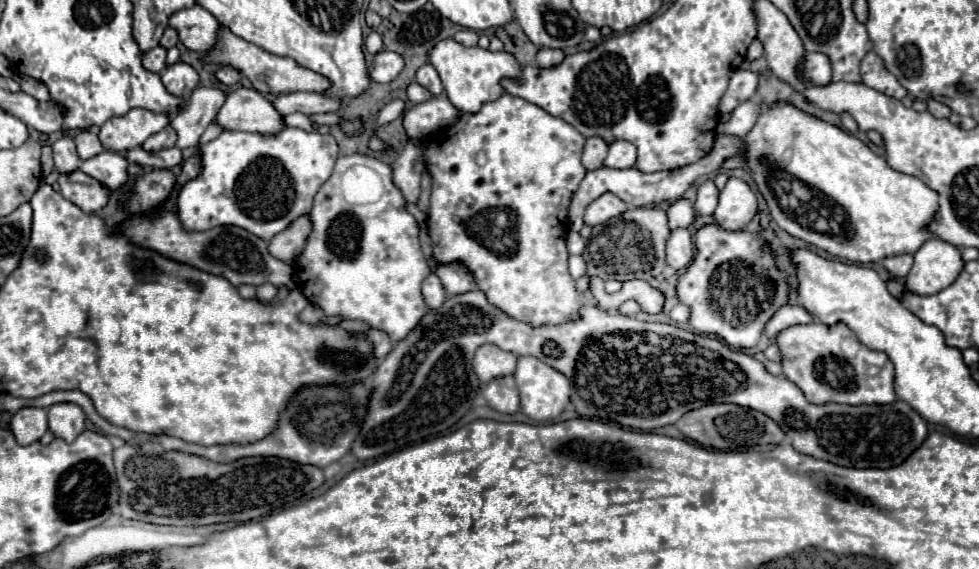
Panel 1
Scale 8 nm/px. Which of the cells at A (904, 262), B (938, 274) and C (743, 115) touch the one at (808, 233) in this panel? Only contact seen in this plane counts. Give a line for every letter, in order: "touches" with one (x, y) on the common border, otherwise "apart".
A: touches (897, 254)
B: touches (922, 244)
C: touches (754, 122)

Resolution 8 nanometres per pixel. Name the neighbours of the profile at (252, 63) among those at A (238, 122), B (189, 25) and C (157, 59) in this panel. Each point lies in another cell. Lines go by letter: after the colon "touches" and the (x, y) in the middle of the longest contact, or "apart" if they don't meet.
A: touches (260, 92)
B: touches (217, 42)
C: apart

